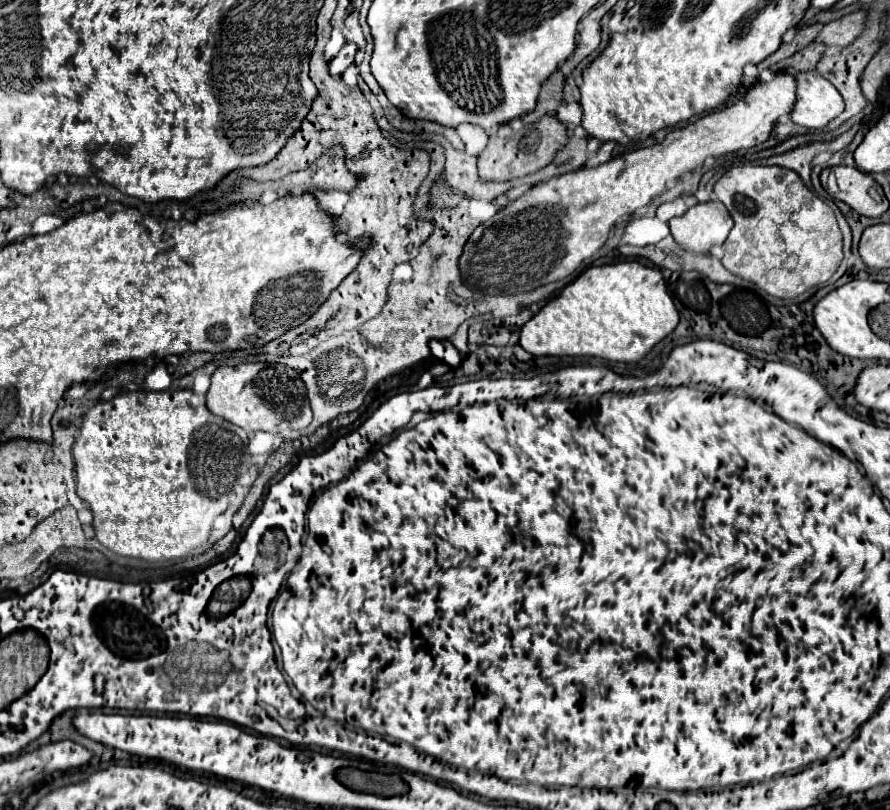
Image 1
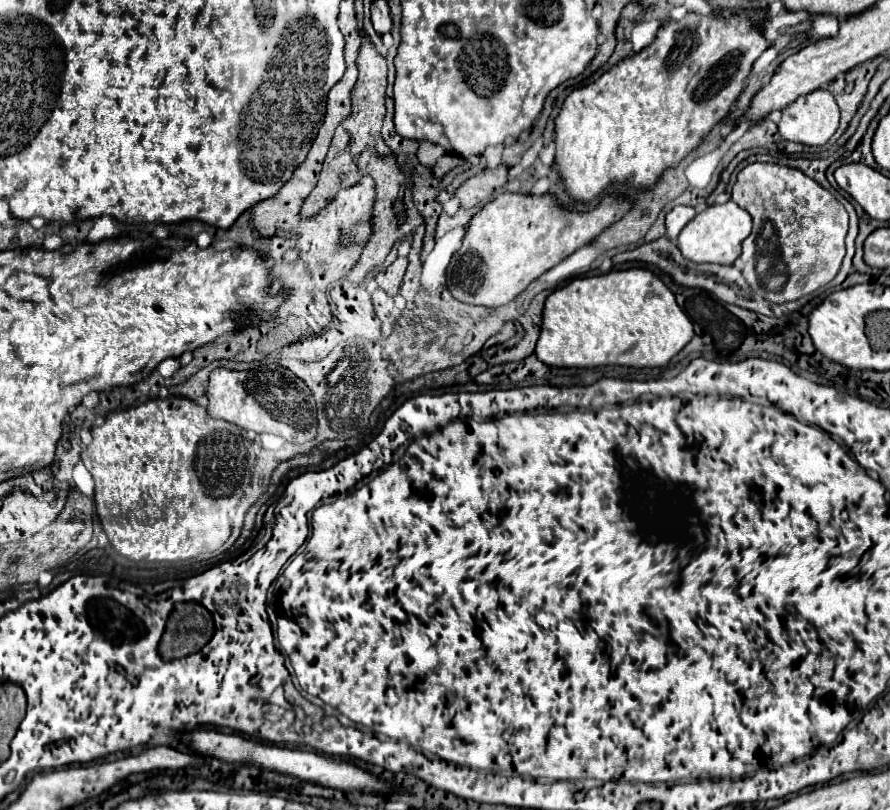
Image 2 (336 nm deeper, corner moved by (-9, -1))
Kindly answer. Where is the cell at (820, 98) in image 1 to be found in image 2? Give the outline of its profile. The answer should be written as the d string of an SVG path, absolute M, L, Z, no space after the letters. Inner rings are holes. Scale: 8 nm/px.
M814 90L782 110L778 132L790 142L822 146L836 132L838 120L840 110L834 96L828 90Z

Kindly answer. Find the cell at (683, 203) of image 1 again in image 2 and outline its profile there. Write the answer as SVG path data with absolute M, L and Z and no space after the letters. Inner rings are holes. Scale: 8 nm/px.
M674 206L668 214L666 214L666 236L676 242L680 230L696 216L692 206Z

